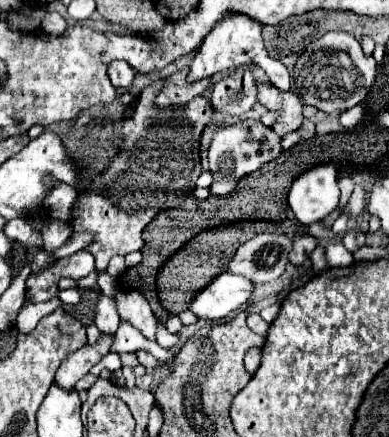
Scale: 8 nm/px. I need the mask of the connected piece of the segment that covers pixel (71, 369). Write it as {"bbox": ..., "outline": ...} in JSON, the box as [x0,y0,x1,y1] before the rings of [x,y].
{"bbox":[54,333,114,389],"outline":[[[100,333],[100,339],[94,345],[84,345],[78,351],[70,353],[58,367],[54,381],[64,389],[74,389],[76,381],[84,377],[90,371],[90,367],[94,367],[104,355],[110,353],[112,341],[114,341],[114,335]]]}

